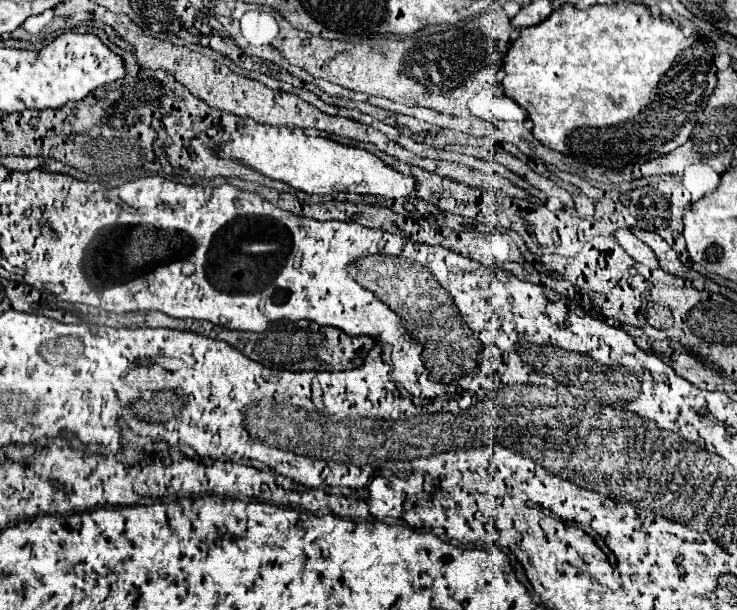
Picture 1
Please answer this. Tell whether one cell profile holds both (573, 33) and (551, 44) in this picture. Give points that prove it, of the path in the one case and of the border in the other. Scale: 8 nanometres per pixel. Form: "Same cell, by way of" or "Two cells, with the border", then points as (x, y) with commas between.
Same cell, by way of (563, 38)

